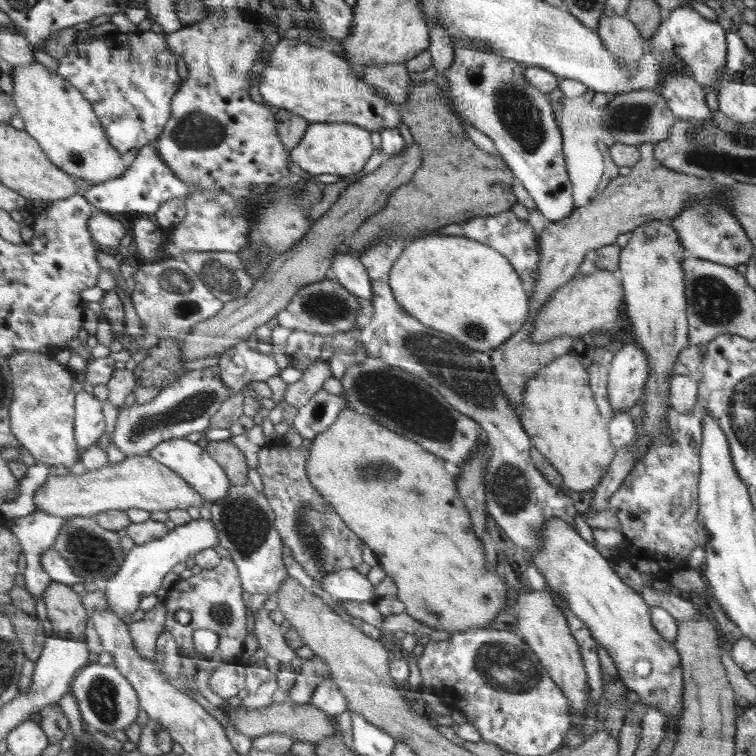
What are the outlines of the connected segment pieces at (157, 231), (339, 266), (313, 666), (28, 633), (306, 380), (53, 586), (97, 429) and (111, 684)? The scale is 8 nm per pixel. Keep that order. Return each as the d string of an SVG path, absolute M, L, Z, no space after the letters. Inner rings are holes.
M136 217L131 225L133 243L137 246L142 260L152 260L161 257L162 242L164 242L164 232L162 228L152 221L151 217Z
M350 253L333 255L332 268L336 280L360 298L372 298L373 292L366 267Z
M314 655L306 660L295 676L295 682L289 690L288 700L298 705L308 703L319 683L331 678L331 672L326 662Z
M17 609L15 614L10 614L10 616L14 619L19 638L23 640L27 657L37 661L46 638L42 622L36 615L22 609Z
M318 360L303 372L300 381L288 385L283 399L287 404L300 409L322 389L324 382L331 376L330 366L325 361Z
M52 581L43 590L47 618L59 636L84 639L90 612L72 586Z
M81 391L76 397L76 442L82 450L96 445L105 433L103 406L93 394Z
M93 659L73 678L70 692L76 698L83 724L91 731L111 734L136 722L139 712L137 692L115 666L99 664L98 660Z

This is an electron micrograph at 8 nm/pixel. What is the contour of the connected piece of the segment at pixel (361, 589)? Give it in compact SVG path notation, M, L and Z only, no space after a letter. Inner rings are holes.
M356 569L330 572L322 579L321 586L337 600L369 602L376 599L375 588L366 575Z

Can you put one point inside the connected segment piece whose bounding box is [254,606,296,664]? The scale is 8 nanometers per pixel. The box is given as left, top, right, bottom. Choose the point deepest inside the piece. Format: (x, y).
(271, 636)

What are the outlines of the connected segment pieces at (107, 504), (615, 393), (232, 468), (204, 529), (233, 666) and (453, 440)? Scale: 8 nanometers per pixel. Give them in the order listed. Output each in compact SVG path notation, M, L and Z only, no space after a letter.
M146 455L129 456L122 462L118 462L118 464L87 470L82 475L49 475L47 481L35 492L34 502L37 506L36 512L46 512L62 519L76 516L93 518L105 511L126 511L129 508L139 508L150 513L157 510L168 513L169 510L174 508L187 509L190 506L200 508L204 505L203 498L198 494L198 491L192 488L181 476L178 476L178 473Z
M629 344L618 350L607 372L607 391L610 409L614 414L630 411L642 398L650 378L648 353L640 344Z
M229 440L208 442L205 452L225 469L232 484L243 485L246 482L247 461L245 454L238 450L236 445Z
M192 520L189 524L178 526L169 531L166 537L152 540L146 544L134 545L127 552L125 562L114 576L105 584L107 608L119 617L133 614L139 609L140 600L144 596L154 594L162 584L162 579L179 562L191 563L197 552L214 547L219 543L218 531L214 529L212 520Z
M238 660L216 668L209 674L212 692L226 700L232 696L241 696L245 688L245 668Z
M368 357L361 363L354 362L347 367L340 382L344 389L342 396L346 399L345 409L365 413L446 462L459 467L464 465L485 439L481 426L454 409L434 388L404 369L390 366L380 359Z

